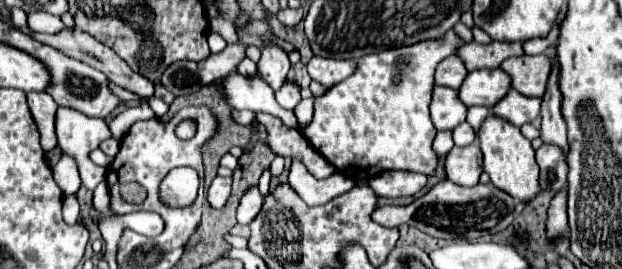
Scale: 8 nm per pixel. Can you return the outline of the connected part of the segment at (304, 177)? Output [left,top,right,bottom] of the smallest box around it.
[288,160,354,206]

